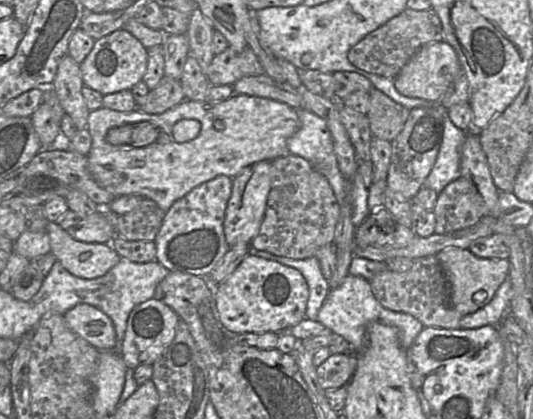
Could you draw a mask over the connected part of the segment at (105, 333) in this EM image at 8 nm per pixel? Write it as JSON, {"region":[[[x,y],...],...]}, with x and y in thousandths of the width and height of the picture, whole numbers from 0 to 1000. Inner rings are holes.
{"region":[[[146,726],[118,754],[135,790],[186,838],[214,838],[218,831],[212,766],[182,733]]]}

